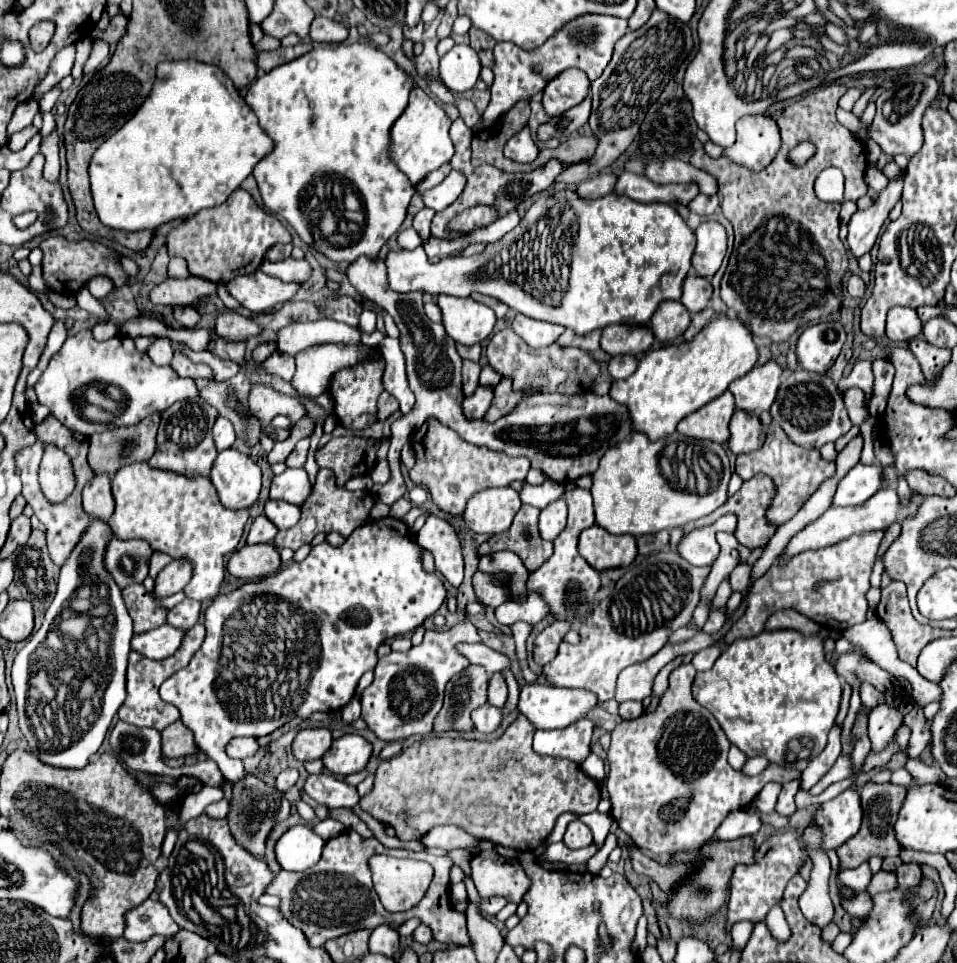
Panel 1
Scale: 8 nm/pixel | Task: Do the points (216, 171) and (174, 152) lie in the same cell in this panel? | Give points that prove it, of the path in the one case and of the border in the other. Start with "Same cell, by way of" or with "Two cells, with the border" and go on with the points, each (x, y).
Same cell, by way of (196, 157)

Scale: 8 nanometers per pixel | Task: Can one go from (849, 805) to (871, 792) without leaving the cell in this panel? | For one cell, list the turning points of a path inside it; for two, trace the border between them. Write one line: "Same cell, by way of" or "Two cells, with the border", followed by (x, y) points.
Two cells, with the border (838, 848), (860, 831), (863, 810), (859, 792)

